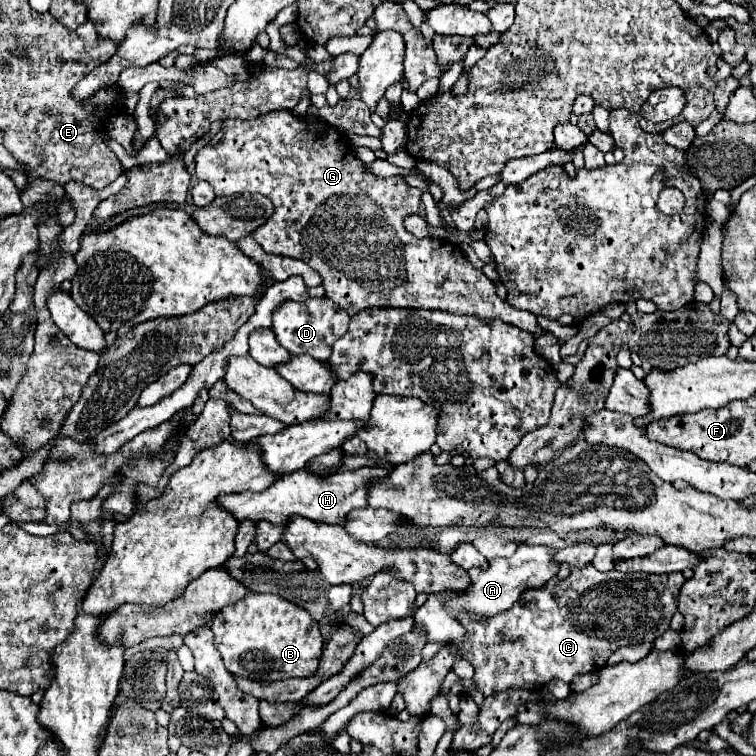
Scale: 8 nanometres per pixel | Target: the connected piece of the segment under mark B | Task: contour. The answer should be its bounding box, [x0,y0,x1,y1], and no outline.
[212,592,324,682]

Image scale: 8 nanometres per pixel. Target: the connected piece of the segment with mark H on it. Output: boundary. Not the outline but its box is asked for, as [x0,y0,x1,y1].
[216,468,388,524]

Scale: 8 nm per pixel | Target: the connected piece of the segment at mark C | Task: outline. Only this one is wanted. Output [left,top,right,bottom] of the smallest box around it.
[460,564,684,696]

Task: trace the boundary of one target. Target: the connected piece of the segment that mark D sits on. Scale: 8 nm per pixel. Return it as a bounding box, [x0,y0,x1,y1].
[272,298,350,362]

